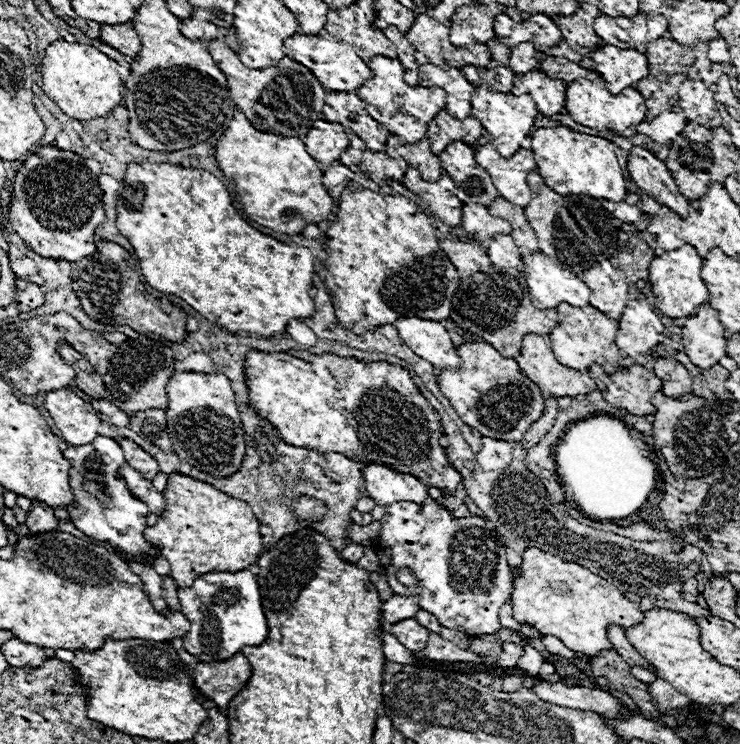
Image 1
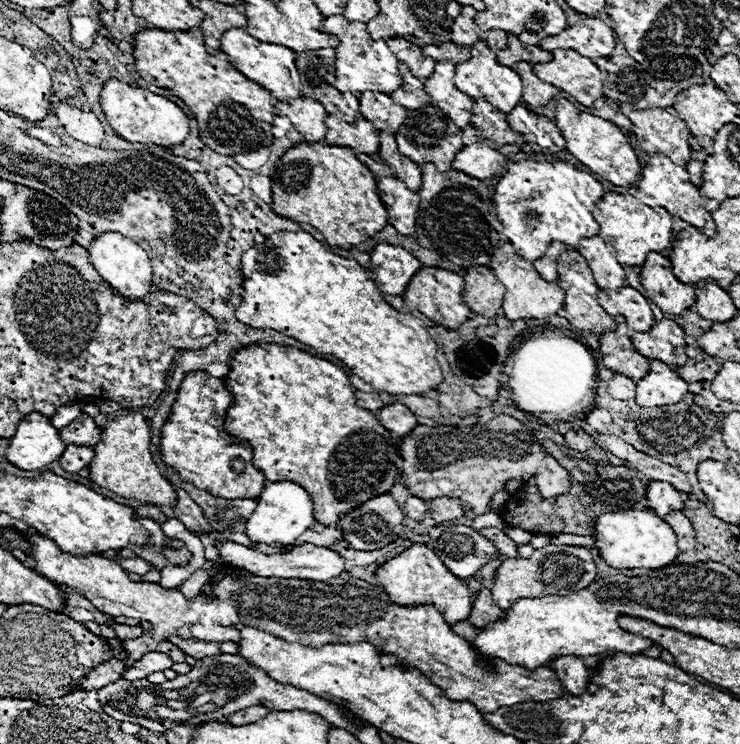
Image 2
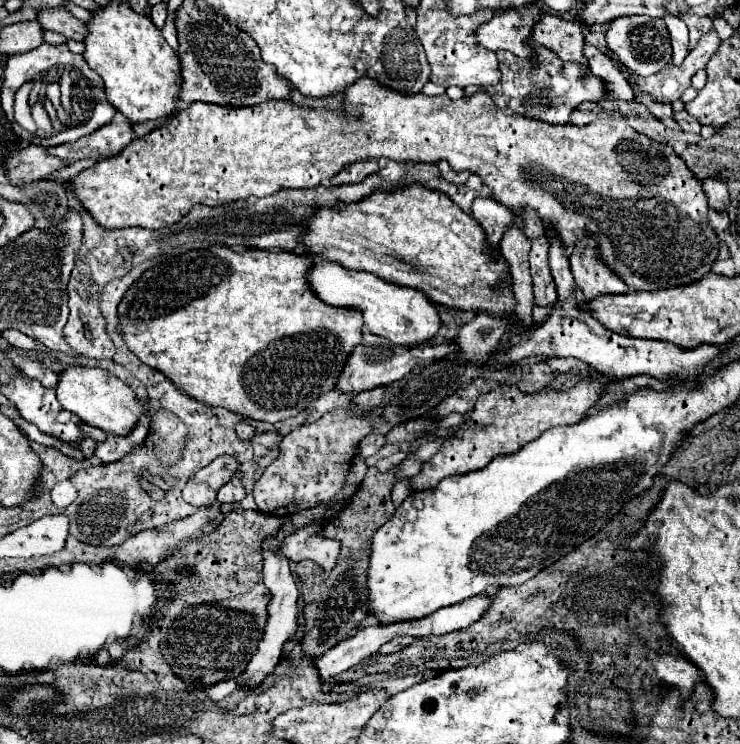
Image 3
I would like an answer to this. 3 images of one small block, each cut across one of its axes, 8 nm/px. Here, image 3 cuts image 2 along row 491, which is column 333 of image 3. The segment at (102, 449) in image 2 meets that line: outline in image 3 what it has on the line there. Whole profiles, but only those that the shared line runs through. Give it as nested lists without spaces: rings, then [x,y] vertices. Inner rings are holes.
[[[364,76],[364,78],[356,80],[352,86],[348,86],[348,90],[344,92],[344,100],[342,100],[340,110],[302,108],[302,106],[294,104],[292,100],[268,100],[264,104],[240,106],[240,108],[208,104],[208,102],[192,102],[184,110],[180,110],[162,128],[152,130],[144,138],[134,138],[118,156],[100,160],[96,166],[86,168],[84,172],[80,172],[76,178],[70,178],[70,182],[74,184],[76,196],[80,198],[82,206],[100,224],[104,224],[104,228],[142,226],[142,228],[158,230],[162,226],[178,222],[184,214],[188,214],[188,210],[194,204],[218,206],[218,204],[232,202],[232,200],[242,200],[242,198],[248,198],[248,196],[268,196],[268,194],[278,192],[280,188],[312,188],[312,186],[318,186],[320,182],[330,180],[334,174],[340,172],[342,166],[352,164],[356,160],[364,160],[364,158],[390,158],[394,162],[414,162],[414,164],[434,164],[438,160],[448,160],[452,170],[456,170],[456,172],[468,170],[472,174],[478,174],[482,178],[482,182],[492,190],[492,198],[498,200],[500,204],[504,204],[506,208],[510,208],[512,212],[518,214],[518,210],[532,208],[538,214],[542,226],[548,232],[554,230],[554,234],[560,238],[562,246],[568,252],[572,252],[576,242],[580,242],[584,238],[594,238],[594,240],[598,238],[600,260],[620,280],[624,280],[632,292],[638,292],[638,290],[652,292],[652,290],[668,290],[668,288],[676,288],[676,286],[686,286],[686,284],[698,282],[700,278],[704,278],[712,270],[712,264],[716,262],[716,258],[720,254],[720,242],[718,242],[716,232],[708,224],[708,202],[706,202],[706,194],[702,190],[702,182],[688,170],[684,160],[670,146],[654,142],[652,138],[644,136],[644,134],[638,134],[634,128],[630,128],[628,124],[624,124],[622,120],[616,120],[616,118],[606,118],[606,120],[592,122],[592,124],[586,124],[586,126],[576,126],[576,124],[554,126],[554,124],[548,124],[548,122],[542,122],[542,120],[524,118],[524,116],[516,114],[512,108],[498,108],[496,102],[486,92],[476,92],[470,98],[464,96],[460,100],[450,100],[446,94],[442,94],[442,96],[426,96],[422,92],[402,94],[402,92],[396,92],[396,90],[392,90],[388,86],[382,86],[378,82],[372,82],[372,80],[374,78]]]

